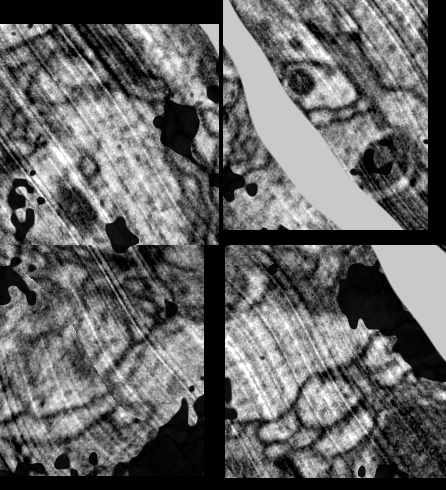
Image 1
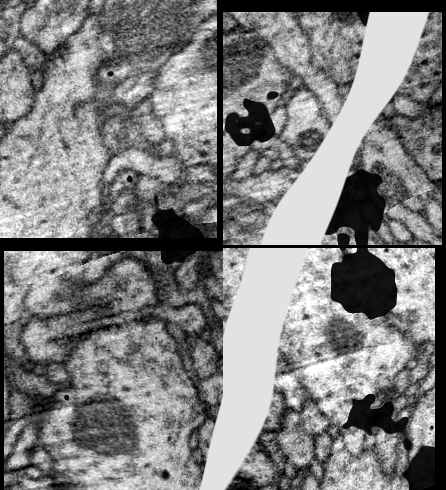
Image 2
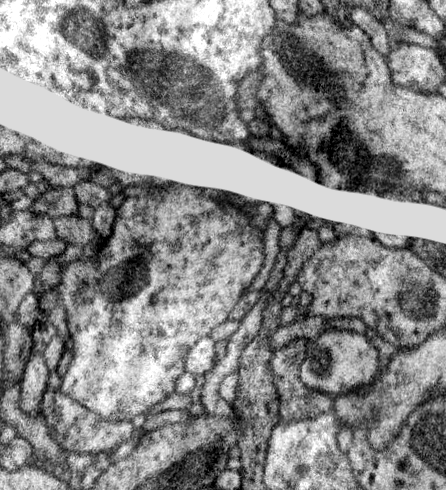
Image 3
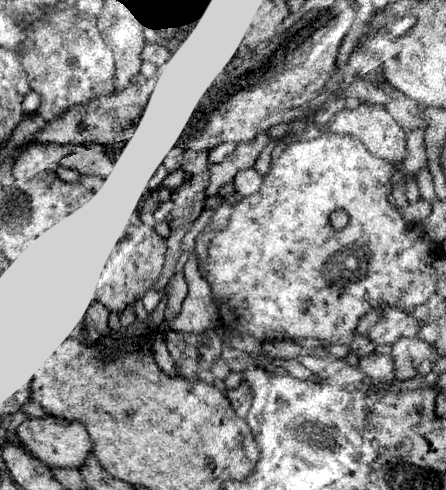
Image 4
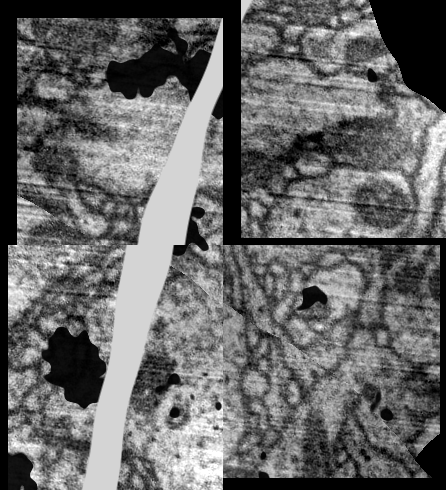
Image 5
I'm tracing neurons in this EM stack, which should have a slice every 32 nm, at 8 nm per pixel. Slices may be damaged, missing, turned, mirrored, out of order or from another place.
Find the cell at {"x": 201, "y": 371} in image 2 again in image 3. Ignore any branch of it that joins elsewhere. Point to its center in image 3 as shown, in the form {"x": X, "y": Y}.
{"x": 93, "y": 194}

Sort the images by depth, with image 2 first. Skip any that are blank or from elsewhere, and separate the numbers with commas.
2, 1, 4, 5, 3

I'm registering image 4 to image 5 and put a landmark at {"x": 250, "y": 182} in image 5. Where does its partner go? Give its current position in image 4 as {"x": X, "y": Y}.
{"x": 143, "y": 329}

